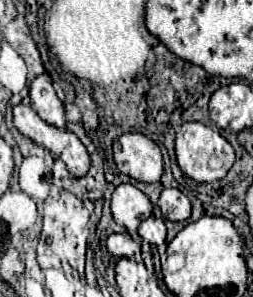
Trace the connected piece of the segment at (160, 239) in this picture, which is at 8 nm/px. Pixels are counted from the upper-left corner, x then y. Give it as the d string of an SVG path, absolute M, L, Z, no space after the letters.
M149 217L145 219L141 225L139 225L139 235L143 241L155 245L159 249L159 253L162 256L167 247L165 241L167 235L167 229L163 219L157 219L157 217Z

